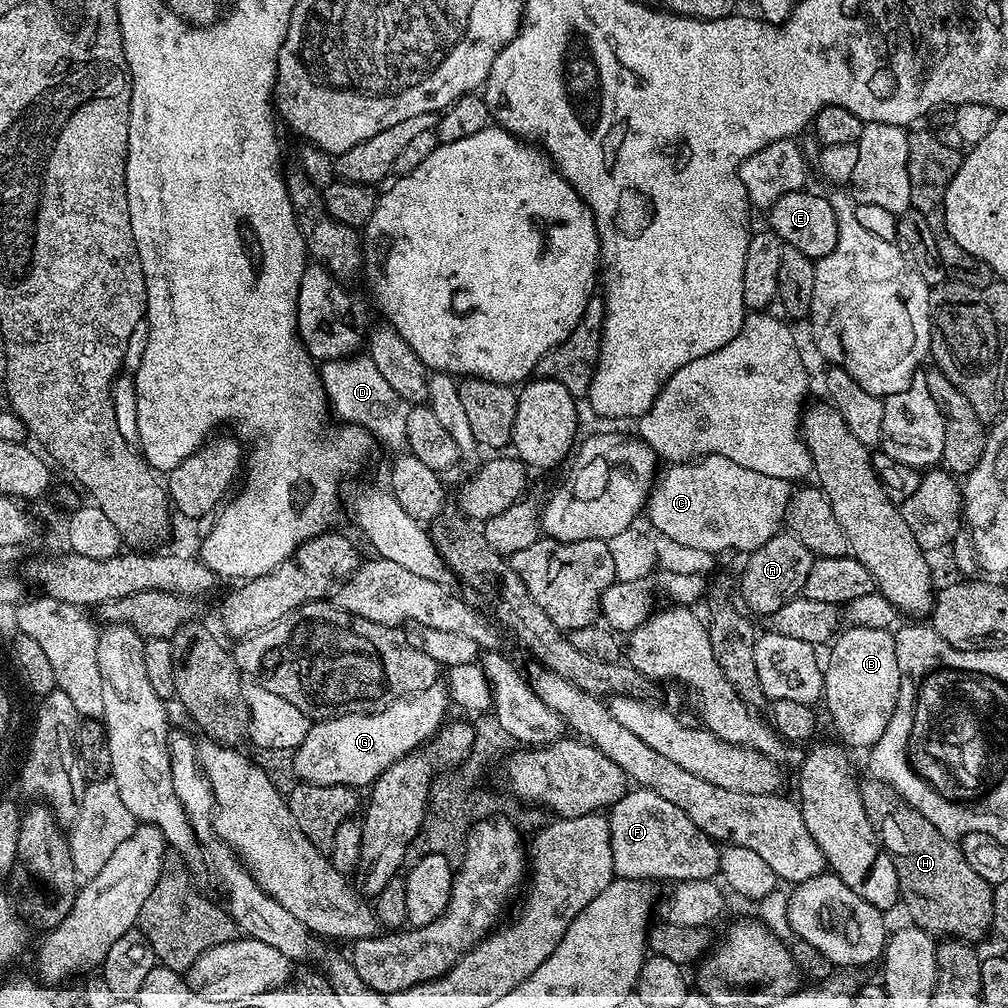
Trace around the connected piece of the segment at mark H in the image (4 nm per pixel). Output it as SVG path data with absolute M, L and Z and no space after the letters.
M868 778L860 784L862 802L868 807L873 821L878 822L878 835L894 862L894 870L898 870L898 886L900 900L908 907L912 915L911 923L923 928L933 938L955 938L965 942L977 942L992 928L994 914L993 885L988 884L982 874L970 866L961 845L956 840L947 840L940 833L941 829L927 820L917 808L901 800L891 788L881 786L877 781Z

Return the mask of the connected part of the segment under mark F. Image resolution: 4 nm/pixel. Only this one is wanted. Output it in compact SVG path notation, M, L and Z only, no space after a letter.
M633 787L620 801L612 805L607 813L610 826L610 854L612 855L612 870L619 879L639 880L712 880L720 870L720 848L709 838L674 802L666 802L662 794L649 788Z

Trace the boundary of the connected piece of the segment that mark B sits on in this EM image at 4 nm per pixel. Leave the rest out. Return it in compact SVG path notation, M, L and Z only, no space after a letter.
M848 626L831 641L831 648L832 653L829 654L828 660L826 656L826 667L824 668L823 703L828 703L832 724L836 727L837 734L841 736L839 739L849 749L850 747L871 749L872 745L878 742L878 738L882 738L894 714L900 693L900 667L896 657L895 635L889 630L870 630Z

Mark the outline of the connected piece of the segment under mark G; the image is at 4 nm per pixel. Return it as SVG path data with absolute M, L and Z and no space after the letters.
M437 682L375 712L342 712L329 720L315 721L301 744L291 753L295 779L318 786L367 789L387 767L428 743L445 723L448 708L448 689Z

